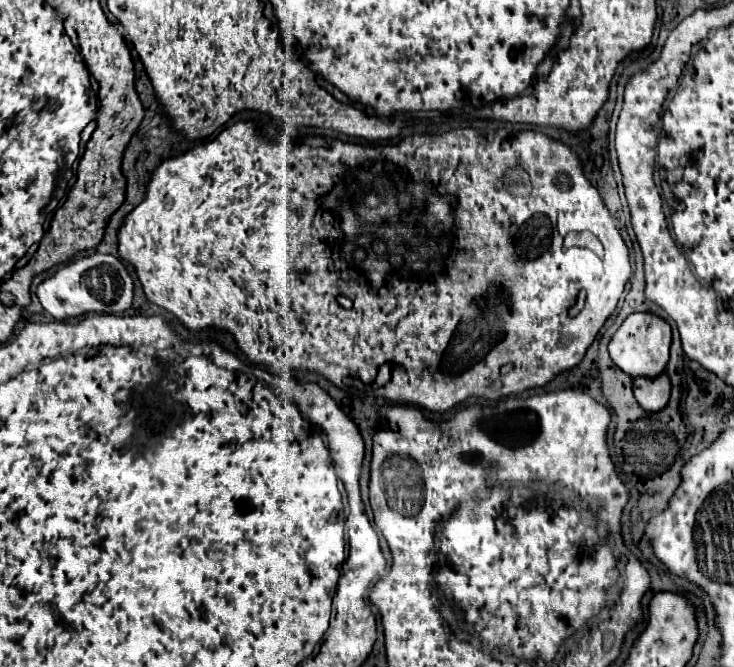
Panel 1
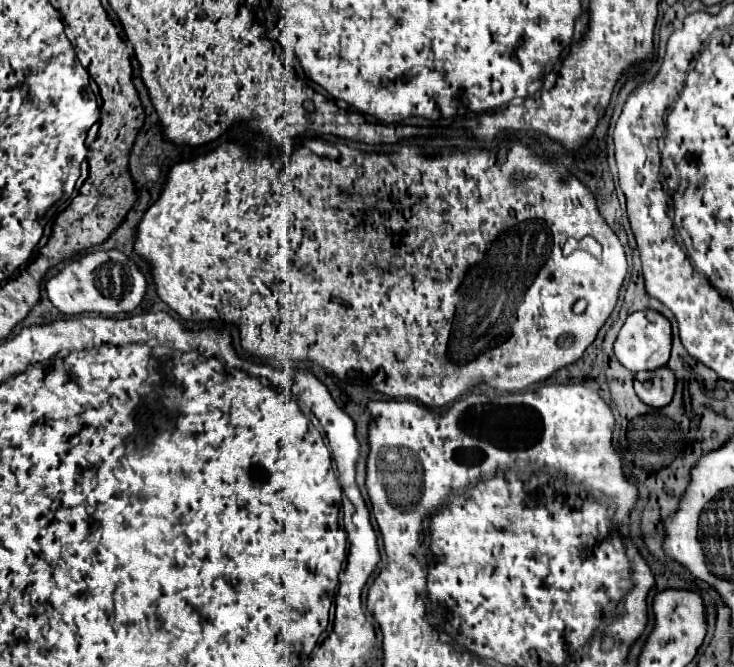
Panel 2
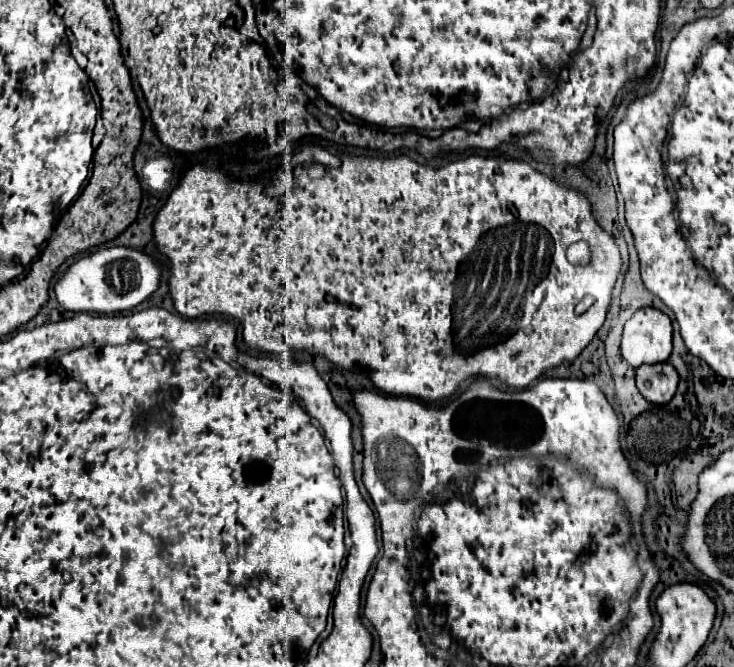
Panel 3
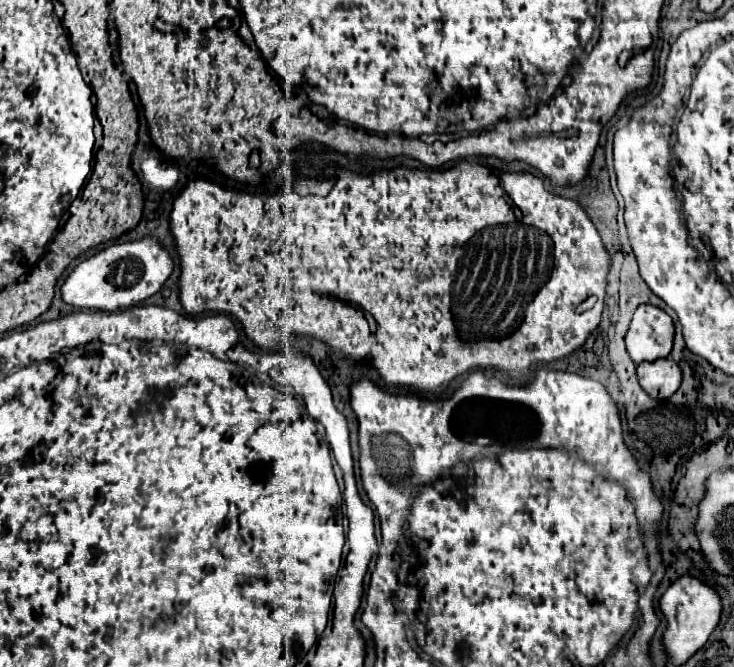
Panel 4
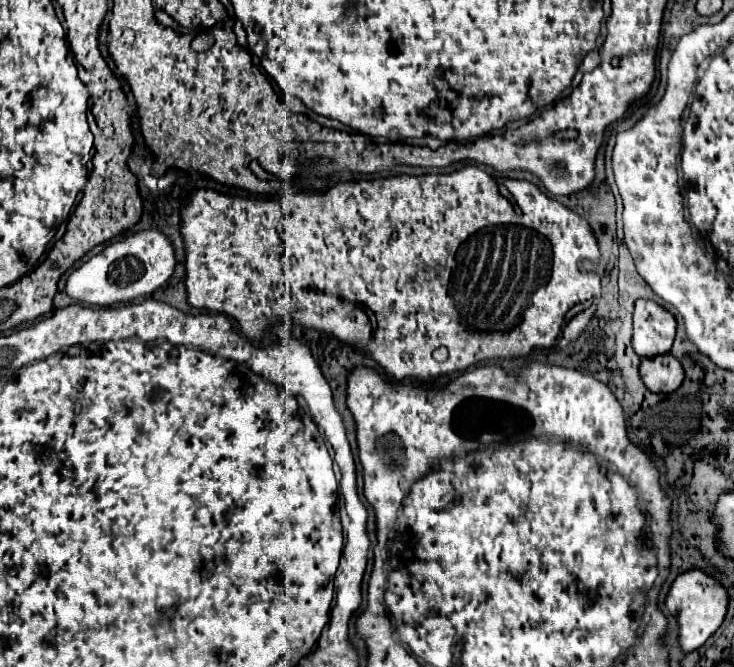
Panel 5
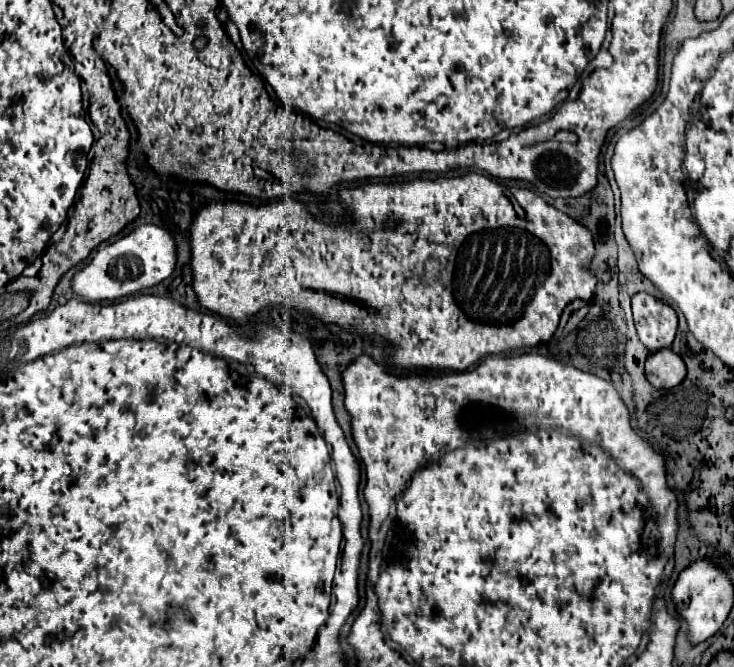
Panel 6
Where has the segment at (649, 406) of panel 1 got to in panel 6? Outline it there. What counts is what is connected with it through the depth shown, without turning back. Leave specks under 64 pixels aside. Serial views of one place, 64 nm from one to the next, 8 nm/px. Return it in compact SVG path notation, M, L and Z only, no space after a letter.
M670 348L658 350L646 358L644 364L646 380L658 388L658 390L668 390L676 388L684 376L686 376L686 366L678 354L674 354Z

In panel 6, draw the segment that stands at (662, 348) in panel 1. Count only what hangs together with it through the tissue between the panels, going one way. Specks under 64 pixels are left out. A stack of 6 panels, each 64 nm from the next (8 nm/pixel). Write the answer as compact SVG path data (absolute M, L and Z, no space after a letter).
M636 294L636 298L632 298L632 312L638 338L648 352L672 346L678 318L666 302L660 302L650 294Z

